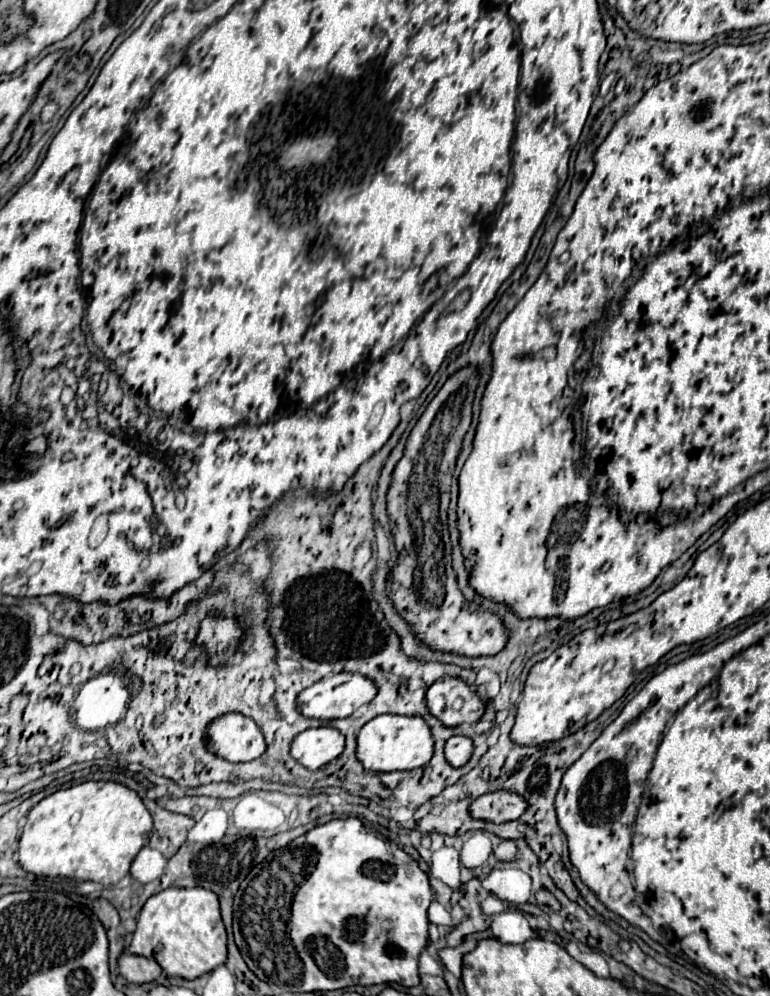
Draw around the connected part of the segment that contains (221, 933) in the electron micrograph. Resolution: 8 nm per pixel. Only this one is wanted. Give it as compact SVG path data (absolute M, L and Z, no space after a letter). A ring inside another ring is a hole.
M166 888L160 894L148 898L134 932L130 952L146 958L156 958L168 976L180 976L194 980L212 972L226 962L226 928L220 916L220 902L212 890L206 888ZM164 944L162 952L154 954L154 946Z

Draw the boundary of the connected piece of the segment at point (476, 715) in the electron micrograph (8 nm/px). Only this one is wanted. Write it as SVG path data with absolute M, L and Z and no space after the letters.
M460 678L434 682L426 692L426 704L432 716L450 728L474 724L484 714L484 704L478 694Z

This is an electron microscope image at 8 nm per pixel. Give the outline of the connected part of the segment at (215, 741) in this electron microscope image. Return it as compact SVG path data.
M228 712L212 720L206 728L206 744L214 756L228 762L250 762L266 750L256 722L240 712Z

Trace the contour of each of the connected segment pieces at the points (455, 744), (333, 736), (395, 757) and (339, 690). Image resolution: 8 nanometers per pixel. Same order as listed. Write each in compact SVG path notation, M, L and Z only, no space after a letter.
M452 736L446 740L446 746L444 746L444 754L446 754L446 760L454 766L454 768L460 768L468 762L470 754L472 754L472 740L468 736Z
M330 726L304 730L290 744L292 758L302 766L306 766L308 770L322 768L324 764L338 758L342 750L344 750L344 736Z
M384 714L366 722L356 734L356 758L366 770L394 772L414 770L430 762L434 754L434 740L428 724L420 716L396 716Z
M340 672L340 674L332 674L326 676L318 682L314 682L312 686L304 688L298 698L298 710L302 716L306 718L318 718L318 720L336 720L336 718L346 718L352 712L356 712L360 706L368 704L374 696L376 696L376 686L370 678L362 676L362 674L352 674L352 672Z

